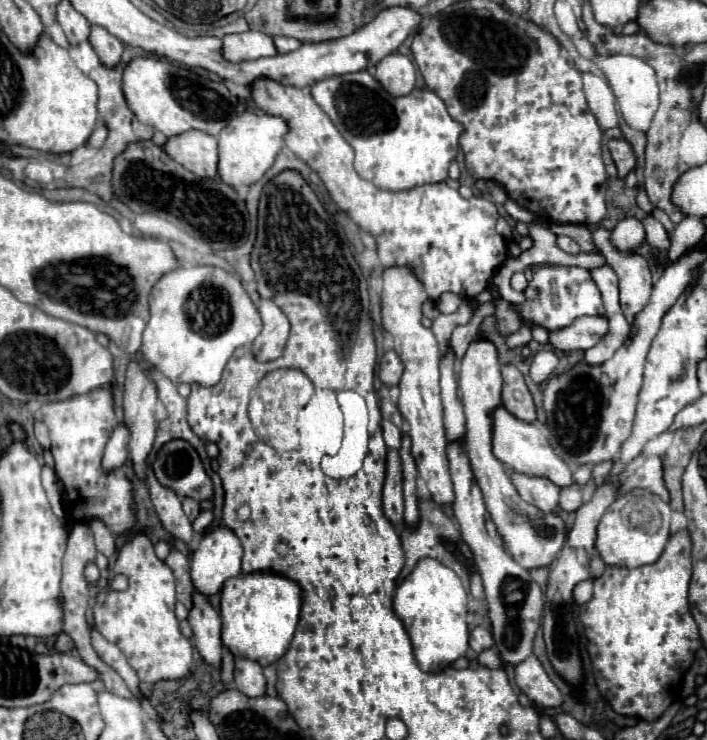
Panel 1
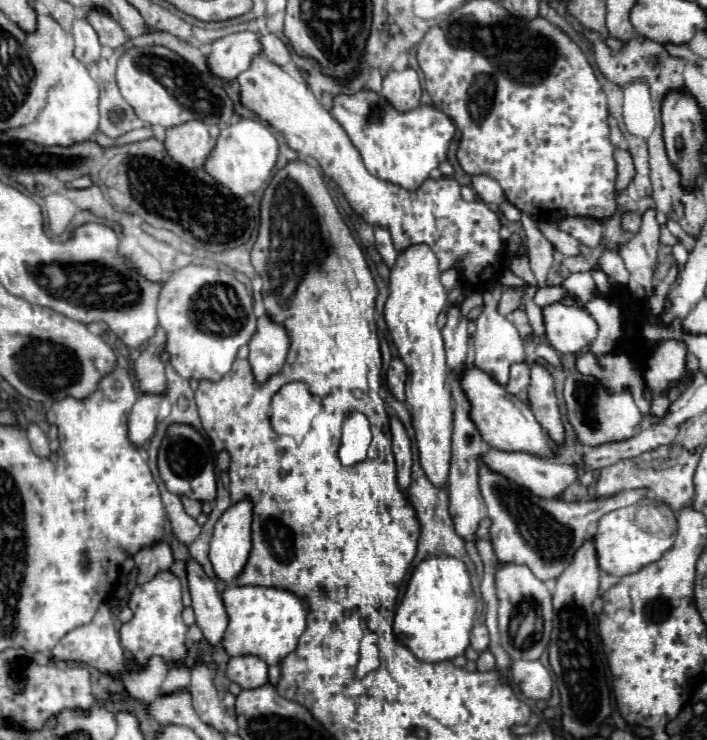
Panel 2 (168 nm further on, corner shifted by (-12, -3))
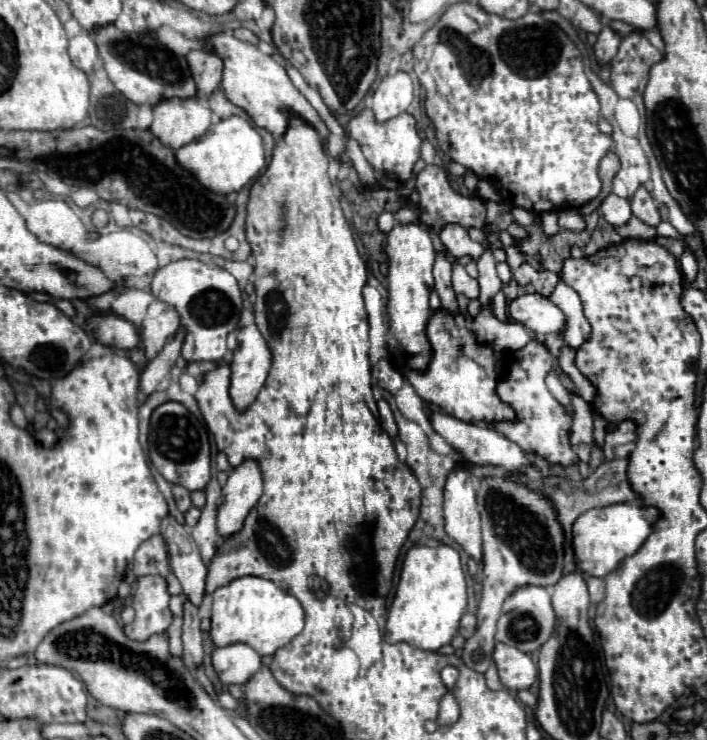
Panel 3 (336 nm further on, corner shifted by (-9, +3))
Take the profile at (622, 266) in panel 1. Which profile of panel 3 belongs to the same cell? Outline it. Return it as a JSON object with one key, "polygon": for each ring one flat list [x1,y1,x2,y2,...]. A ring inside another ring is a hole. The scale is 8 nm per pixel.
{"polygon":[[639,189,631,199,631,211,637,219,641,219,647,225,659,225,659,209,647,189]]}

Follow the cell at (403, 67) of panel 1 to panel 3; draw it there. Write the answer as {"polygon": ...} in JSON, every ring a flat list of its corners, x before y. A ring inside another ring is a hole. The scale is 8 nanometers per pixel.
{"polygon":[[405,71,385,75,373,93,373,111,377,121,387,121,403,111,413,101,413,81]]}

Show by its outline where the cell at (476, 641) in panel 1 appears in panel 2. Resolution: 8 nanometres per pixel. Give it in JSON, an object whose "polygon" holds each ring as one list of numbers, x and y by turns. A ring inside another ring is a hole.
{"polygon":[[474,625,474,627,472,627,472,635,470,635,470,645,472,645,478,653,482,653,482,651,488,649,488,643,490,643,490,639,488,639,488,629,486,629,486,625]]}

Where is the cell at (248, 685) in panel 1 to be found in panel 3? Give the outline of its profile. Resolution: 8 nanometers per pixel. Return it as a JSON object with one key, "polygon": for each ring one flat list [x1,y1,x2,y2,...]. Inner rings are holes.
{"polygon":[[245,643,219,647,213,651,213,667,225,685,245,685,261,669,261,655]]}

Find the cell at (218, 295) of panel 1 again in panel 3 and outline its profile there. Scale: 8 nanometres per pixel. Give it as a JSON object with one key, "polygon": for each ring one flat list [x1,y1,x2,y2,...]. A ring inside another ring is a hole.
{"polygon":[[179,259,155,273,151,281,151,293,159,301,169,303,179,313,179,325,185,331,181,357,187,363,215,363,227,355,227,335,239,329,239,319,243,311,241,289,237,285,237,279,229,271,217,265,201,263,197,259]]}

